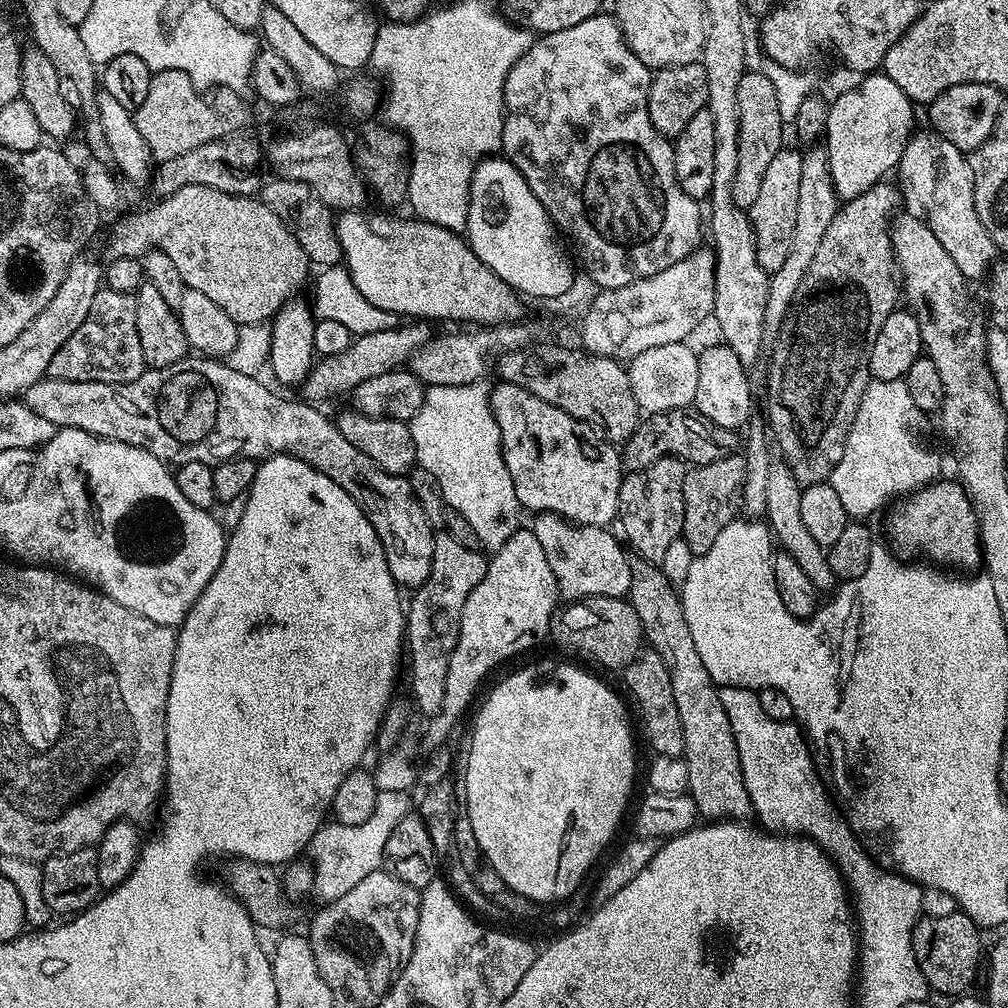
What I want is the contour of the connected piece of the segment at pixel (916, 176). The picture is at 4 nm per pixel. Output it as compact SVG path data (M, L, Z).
M917 131L906 142L906 150L902 150L899 172L898 187L907 215L930 226L934 238L942 242L946 254L950 254L958 270L962 270L965 281L983 281L997 259L998 249L990 234L986 234L978 210L974 210L974 178L968 156L960 152L958 146L950 146L950 142L936 132Z

